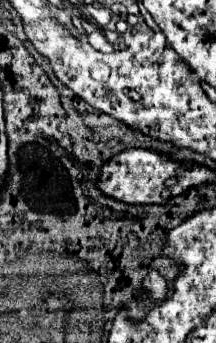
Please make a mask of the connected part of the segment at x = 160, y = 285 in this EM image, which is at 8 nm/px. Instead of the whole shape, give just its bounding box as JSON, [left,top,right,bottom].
[143,270,167,300]

